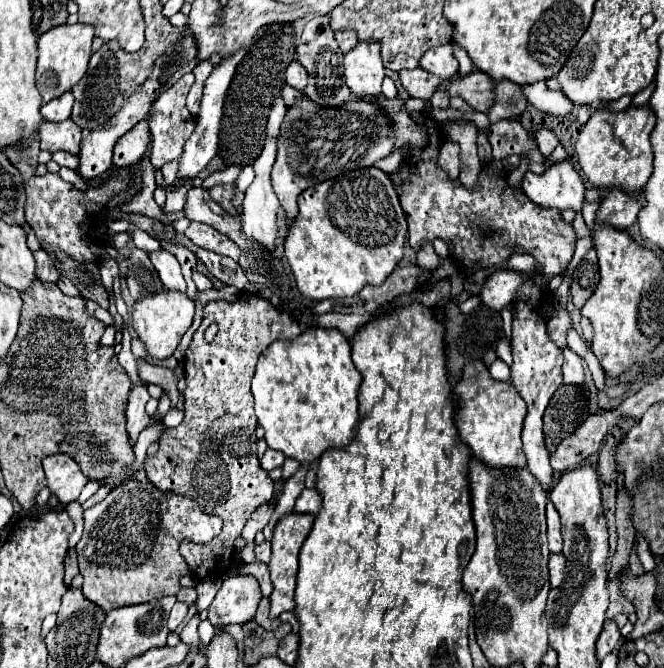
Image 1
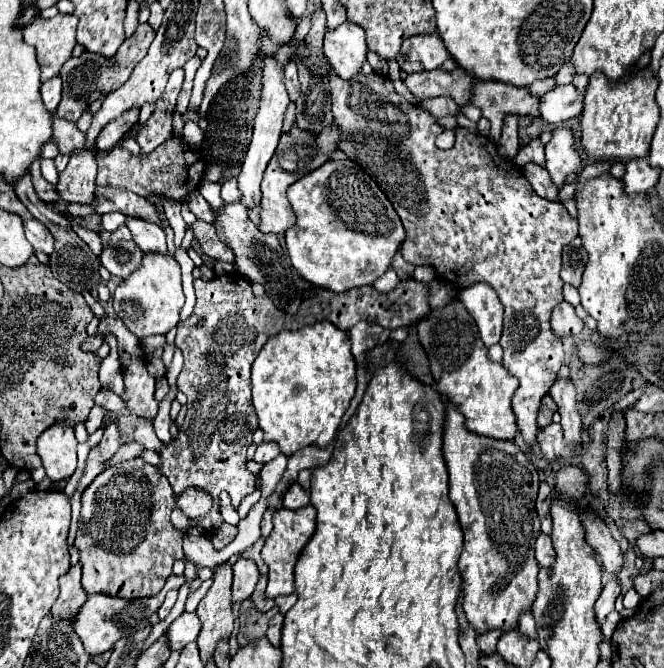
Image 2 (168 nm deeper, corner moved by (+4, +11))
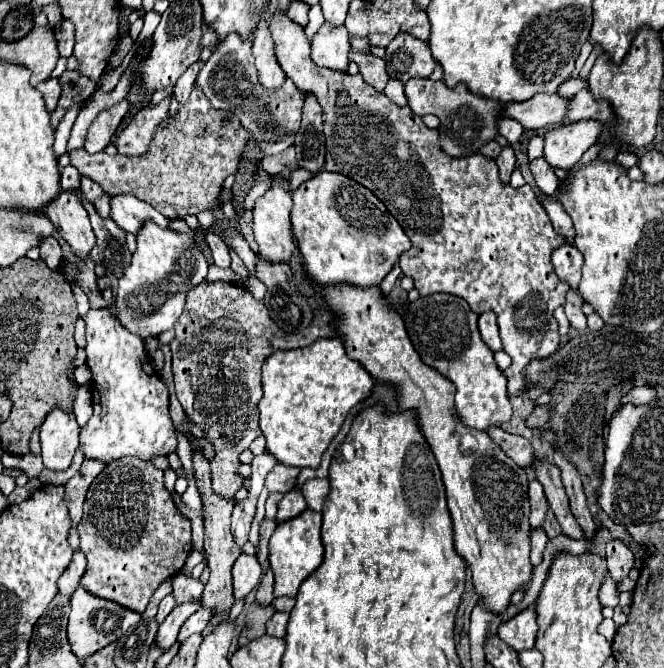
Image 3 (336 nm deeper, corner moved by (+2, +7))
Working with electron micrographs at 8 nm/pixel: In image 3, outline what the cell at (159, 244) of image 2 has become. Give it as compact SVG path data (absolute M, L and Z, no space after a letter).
M116 194L110 198L110 218L124 228L126 232L138 232L140 226L146 220L152 220L156 224L160 224L166 229L170 224L170 218L166 218L164 214L156 212L150 204L140 202L136 196L132 194Z

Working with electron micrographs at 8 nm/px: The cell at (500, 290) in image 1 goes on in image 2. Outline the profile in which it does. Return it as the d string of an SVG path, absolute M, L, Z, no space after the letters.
M472 284L470 288L460 290L458 294L460 302L466 306L466 310L472 314L472 318L478 324L482 342L486 346L498 344L502 336L502 304L488 284Z

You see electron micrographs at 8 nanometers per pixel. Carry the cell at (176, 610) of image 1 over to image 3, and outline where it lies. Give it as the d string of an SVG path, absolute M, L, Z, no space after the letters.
M168 594L162 602L160 602L160 606L158 606L158 614L156 614L156 620L158 622L164 622L164 618L172 612L172 608L176 606L176 602L174 602L174 598Z

